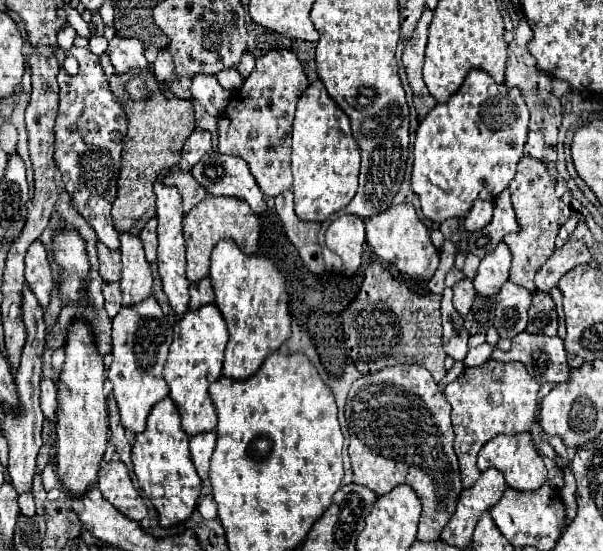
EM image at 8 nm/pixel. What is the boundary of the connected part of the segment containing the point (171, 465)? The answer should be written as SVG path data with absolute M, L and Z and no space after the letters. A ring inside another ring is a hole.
M165 397L151 409L145 431L135 435L131 461L133 461L135 475L137 475L141 489L147 493L147 497L151 499L153 507L159 513L161 527L181 523L193 513L193 509L197 505L197 497L201 493L201 479L197 477L195 465L191 461L189 435L181 429L179 409L171 397ZM149 483L161 483L165 489L165 495L161 499L153 499L149 493Z

